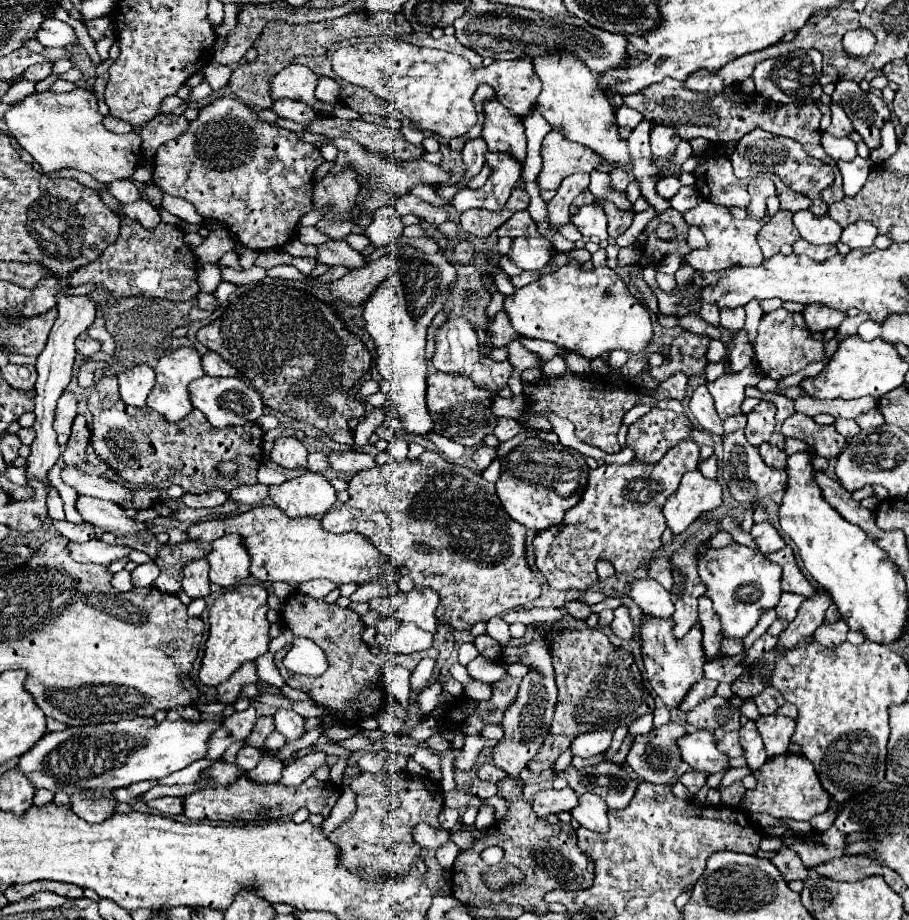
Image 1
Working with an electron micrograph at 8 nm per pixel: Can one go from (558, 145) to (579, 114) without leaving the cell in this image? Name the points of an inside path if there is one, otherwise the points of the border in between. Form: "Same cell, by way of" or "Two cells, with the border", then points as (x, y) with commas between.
Two cells, with the border (552, 130), (560, 131), (567, 141), (580, 143), (587, 149), (591, 148), (599, 157), (602, 157), (607, 162)

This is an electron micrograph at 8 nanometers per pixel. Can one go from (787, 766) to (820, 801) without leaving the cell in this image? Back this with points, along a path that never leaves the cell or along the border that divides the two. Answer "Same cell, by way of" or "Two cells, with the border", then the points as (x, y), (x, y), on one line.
Same cell, by way of (805, 808)

